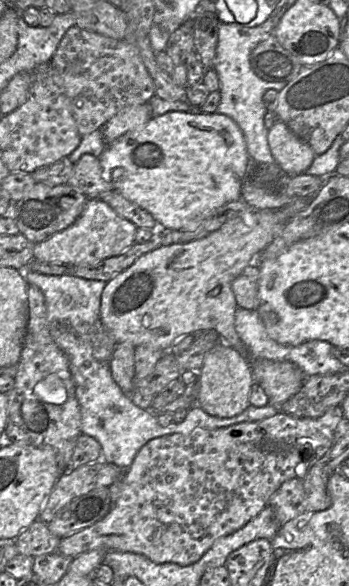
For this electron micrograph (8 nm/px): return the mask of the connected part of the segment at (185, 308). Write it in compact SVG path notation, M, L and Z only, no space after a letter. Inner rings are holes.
M299 197L293 198L291 203L278 209L260 209L243 213L229 219L218 230L203 238L162 246L142 255L128 269L106 283L100 304L102 323L117 344L129 342L134 347L147 345L169 352L172 345L184 335L215 330L220 335L221 342L242 350L235 329L238 304L232 290L232 282L282 233L285 225L310 203L311 197Z

